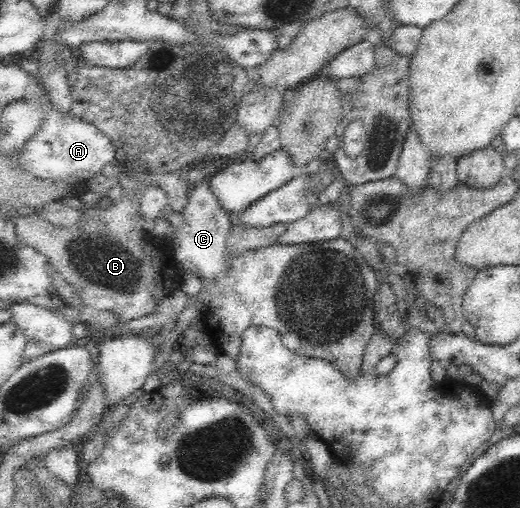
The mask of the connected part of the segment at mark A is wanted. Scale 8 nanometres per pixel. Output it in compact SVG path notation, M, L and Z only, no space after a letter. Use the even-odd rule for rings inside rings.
M52 104L45 105L46 117L38 130L24 147L21 147L21 167L31 176L45 180L73 180L86 183L103 167L115 163L113 141L102 134L94 125L78 119L69 113L63 113Z

